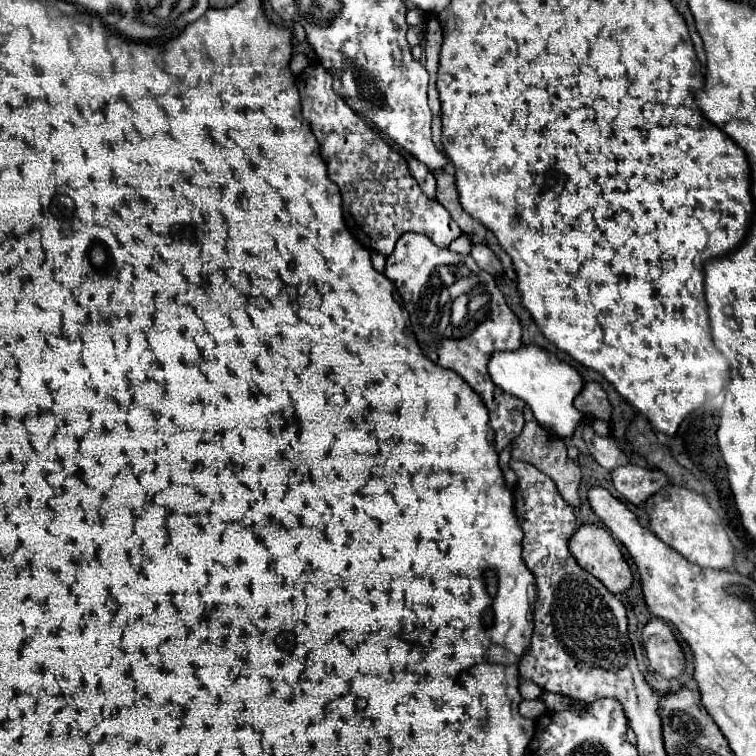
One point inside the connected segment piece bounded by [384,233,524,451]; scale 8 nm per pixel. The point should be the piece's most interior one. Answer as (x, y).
(414, 267)

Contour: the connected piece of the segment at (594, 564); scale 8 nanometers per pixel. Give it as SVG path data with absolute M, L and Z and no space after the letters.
M582 525L572 537L570 537L570 553L574 555L574 559L578 561L578 565L582 569L586 569L588 573L592 573L596 579L602 581L602 585L612 591L614 595L630 589L632 585L632 573L628 563L624 561L624 555L620 551L620 547L614 543L612 535L600 527L600 525Z

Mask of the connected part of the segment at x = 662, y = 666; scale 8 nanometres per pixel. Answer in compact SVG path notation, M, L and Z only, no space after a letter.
M650 619L644 625L642 643L654 673L662 675L664 679L674 679L684 671L686 661L682 649L672 635L672 629L662 619Z

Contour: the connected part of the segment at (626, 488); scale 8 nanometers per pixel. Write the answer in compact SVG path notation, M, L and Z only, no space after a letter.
M628 463L612 469L612 483L624 499L634 505L642 505L650 495L668 485L668 477L662 471L652 471Z

